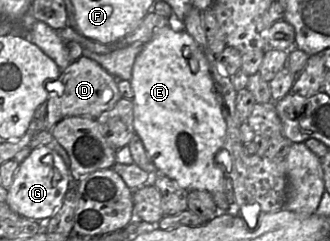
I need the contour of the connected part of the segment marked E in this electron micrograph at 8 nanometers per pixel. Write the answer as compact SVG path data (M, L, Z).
M170 26L161 28L148 42L144 44L142 50L136 56L133 64L132 76L129 82L133 91L133 127L135 134L140 137L149 158L156 166L157 170L161 174L176 181L180 187L188 191L199 190L209 192L213 196L218 209L226 210L228 207L228 202L223 192L223 181L225 179L225 175L220 165L216 161L216 156L222 149L225 142L226 123L218 102L218 95L209 71L207 60L196 41L184 29L180 31L174 31Z

